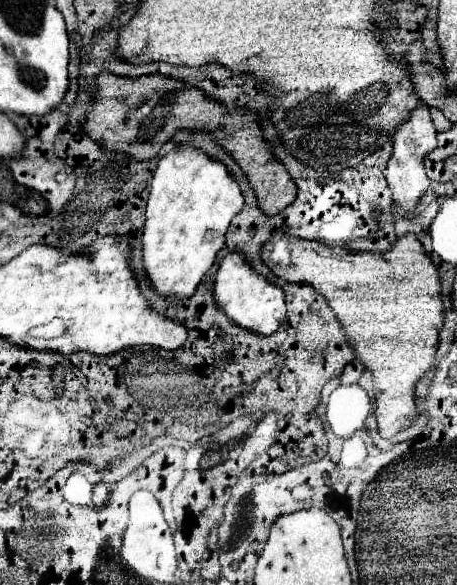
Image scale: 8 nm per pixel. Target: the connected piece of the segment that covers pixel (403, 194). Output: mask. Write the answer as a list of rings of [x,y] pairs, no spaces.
[[[425,105],[415,107],[415,111],[411,111],[409,119],[399,123],[395,135],[393,135],[393,155],[387,163],[385,169],[385,177],[393,195],[393,201],[403,209],[403,211],[413,211],[417,201],[421,199],[421,195],[429,189],[429,179],[425,175],[425,165],[423,165],[423,157],[425,153],[433,151],[437,147],[437,129],[429,117],[429,109]]]

